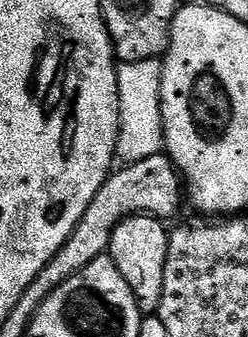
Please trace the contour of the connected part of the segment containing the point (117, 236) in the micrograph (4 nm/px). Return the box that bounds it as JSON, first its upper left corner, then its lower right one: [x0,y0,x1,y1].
[108,215,170,313]

